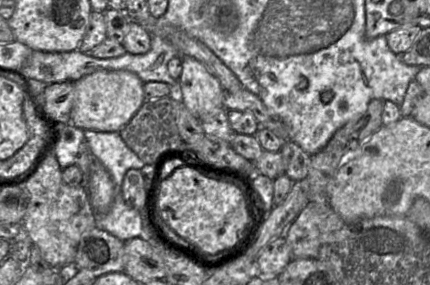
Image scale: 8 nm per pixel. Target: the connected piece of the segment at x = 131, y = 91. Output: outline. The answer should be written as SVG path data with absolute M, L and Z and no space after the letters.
M97 71L74 82L70 124L82 130L119 132L144 104L143 82L136 73Z

